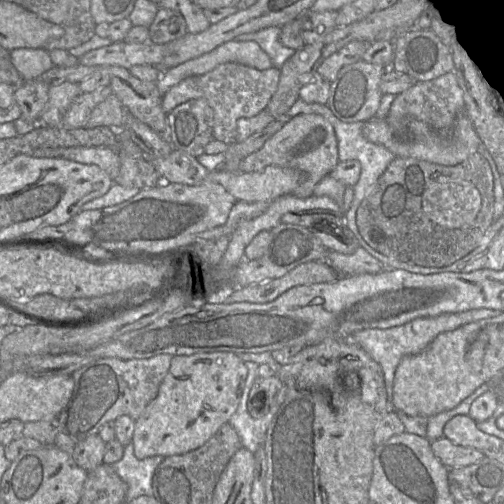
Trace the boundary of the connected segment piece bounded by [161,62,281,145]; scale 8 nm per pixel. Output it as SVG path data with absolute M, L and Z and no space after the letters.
M239 63L220 64L206 74L187 77L170 88L161 97L162 108L165 114L168 114L176 106L191 99L207 100L214 112L212 138L230 145L236 139L237 121L254 117L266 109L277 90L280 75L281 69L275 67L258 70Z

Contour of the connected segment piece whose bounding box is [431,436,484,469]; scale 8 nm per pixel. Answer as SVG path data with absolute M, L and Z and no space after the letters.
M445 436L432 441L431 448L435 457L448 469L469 466L484 457L479 450L455 444Z

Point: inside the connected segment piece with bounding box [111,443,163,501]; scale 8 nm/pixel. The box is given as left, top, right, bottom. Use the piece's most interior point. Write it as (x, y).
(138, 474)

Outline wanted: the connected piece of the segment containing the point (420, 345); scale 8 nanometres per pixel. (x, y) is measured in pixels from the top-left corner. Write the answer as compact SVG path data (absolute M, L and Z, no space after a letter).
M494 304L479 305L462 312L446 313L434 317L415 318L408 323L390 328L363 329L354 332L351 335L353 342L367 351L369 355L381 366L384 374L387 397L391 407L395 371L404 356L420 353L440 333L455 330L473 321L495 316L499 314L502 309L503 308L498 308Z

